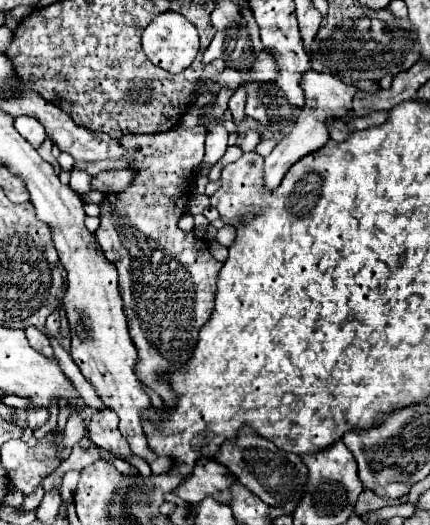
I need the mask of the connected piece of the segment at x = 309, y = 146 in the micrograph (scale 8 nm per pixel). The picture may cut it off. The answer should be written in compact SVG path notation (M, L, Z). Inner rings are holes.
M308 70L302 78L302 88L306 92L306 106L302 108L298 120L294 122L292 132L280 142L276 144L276 148L272 150L272 154L264 160L264 184L266 188L276 188L282 178L286 176L286 172L304 156L320 150L322 146L326 146L326 142L330 140L330 132L326 126L326 120L330 118L344 118L352 112L352 100L358 92L356 86L348 86L344 84L340 78L336 78L334 74L320 74L314 70Z

